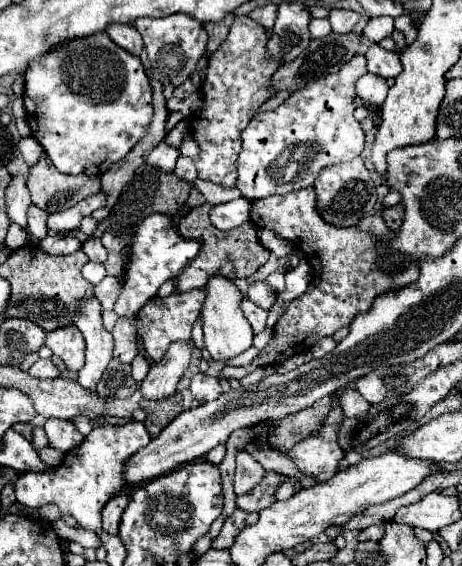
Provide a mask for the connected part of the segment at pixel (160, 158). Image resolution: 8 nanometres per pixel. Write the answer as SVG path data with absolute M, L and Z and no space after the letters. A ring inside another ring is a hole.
M162 140L162 142L150 152L148 164L158 166L158 168L162 168L162 170L174 170L178 156L180 156L180 150L174 148L174 146L170 146L170 144L166 144L166 140Z

